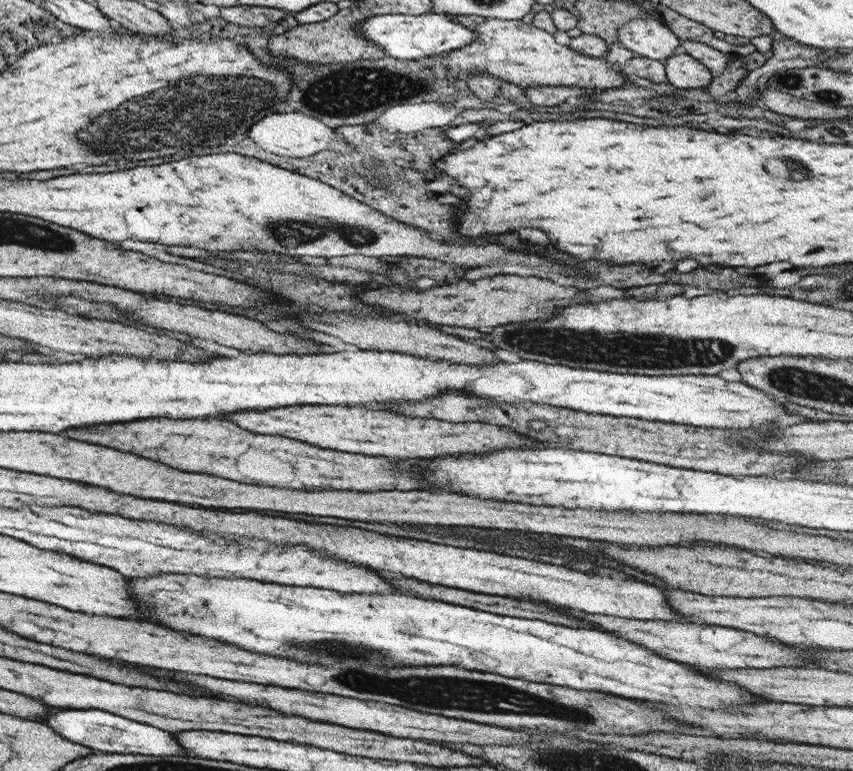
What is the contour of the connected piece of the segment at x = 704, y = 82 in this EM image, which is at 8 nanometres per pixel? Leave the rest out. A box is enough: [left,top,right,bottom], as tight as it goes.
[663,52,713,89]

